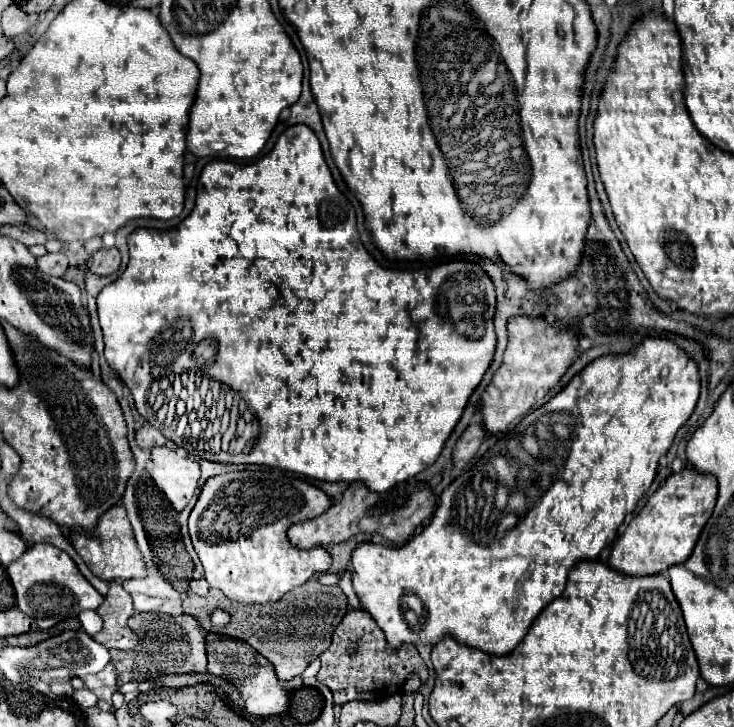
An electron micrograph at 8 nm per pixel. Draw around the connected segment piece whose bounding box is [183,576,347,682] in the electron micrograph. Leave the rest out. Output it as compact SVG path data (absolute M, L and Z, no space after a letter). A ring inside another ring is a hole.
M313 576L305 586L287 592L281 600L271 604L237 604L237 600L227 600L223 592L211 588L203 598L197 594L187 596L183 600L183 612L195 616L207 632L227 634L251 644L275 666L277 678L287 682L299 676L309 666L309 662L313 662L323 650L329 648L331 634L347 612L347 598L339 586L323 586ZM215 608L223 608L231 614L231 622L227 626L217 628L209 622L209 614Z

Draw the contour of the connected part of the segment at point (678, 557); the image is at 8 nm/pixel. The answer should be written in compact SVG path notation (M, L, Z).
M691 466L679 474L671 474L615 542L607 560L609 568L629 576L649 576L665 574L671 566L683 564L691 556L703 526L711 518L715 500L717 480L713 476L695 472Z

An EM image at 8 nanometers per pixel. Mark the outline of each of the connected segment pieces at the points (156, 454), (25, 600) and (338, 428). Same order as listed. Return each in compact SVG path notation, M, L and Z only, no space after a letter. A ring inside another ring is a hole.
M167 446L153 448L151 462L151 478L159 488L163 488L173 510L181 512L189 504L199 486L199 464L185 456L179 456Z
M51 544L29 546L19 560L7 566L7 574L15 588L17 608L23 614L31 616L43 630L49 630L61 620L77 618L83 610L97 610L99 604L103 604L105 600L105 596L101 596L79 572L77 564L69 558L69 554Z
M297 124L287 128L275 148L263 156L257 158L253 162L233 162L233 160L215 160L211 164L207 164L199 176L199 186L197 186L197 200L195 200L195 208L193 212L173 229L158 231L158 230L137 230L129 236L129 264L127 270L111 284L107 284L99 296L97 296L97 308L99 308L99 322L103 328L103 338L105 338L105 360L107 364L117 372L117 376L121 378L121 382L131 390L133 394L133 402L137 412L155 428L159 428L159 432L163 432L171 442L175 442L177 446L185 448L193 458L203 458L203 460L211 460L211 462L221 462L221 464L259 464L259 466L271 466L271 468L281 468L281 470L289 470L295 474L303 474L307 478L315 478L315 480L325 480L325 482L363 482L369 490L373 492L385 492L389 488L393 488L399 482L405 482L409 478L413 478L415 474L423 472L427 466L431 466L445 440L449 438L449 434L453 432L455 424L459 422L463 408L471 396L471 392L477 388L477 384L481 382L483 374L487 372L491 360L493 360L493 352L495 352L495 332L493 332L493 312L495 312L495 290L493 290L493 282L489 280L489 276L481 270L479 264L467 262L467 260L457 260L457 262L441 263L441 266L434 266L429 272L429 268L425 270L389 270L379 266L369 252L363 248L359 234L357 234L357 226L355 226L355 210L351 206L351 202L337 190L333 176L329 172L329 166L323 158L321 152L321 144L317 140L317 136L313 134L313 130L305 124ZM189 382L195 382L195 388L189 388Z

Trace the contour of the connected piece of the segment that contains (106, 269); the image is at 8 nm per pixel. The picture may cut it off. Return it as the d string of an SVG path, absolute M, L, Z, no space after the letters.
M101 248L87 260L87 268L99 276L113 274L119 270L119 266L121 266L121 254L117 248Z

